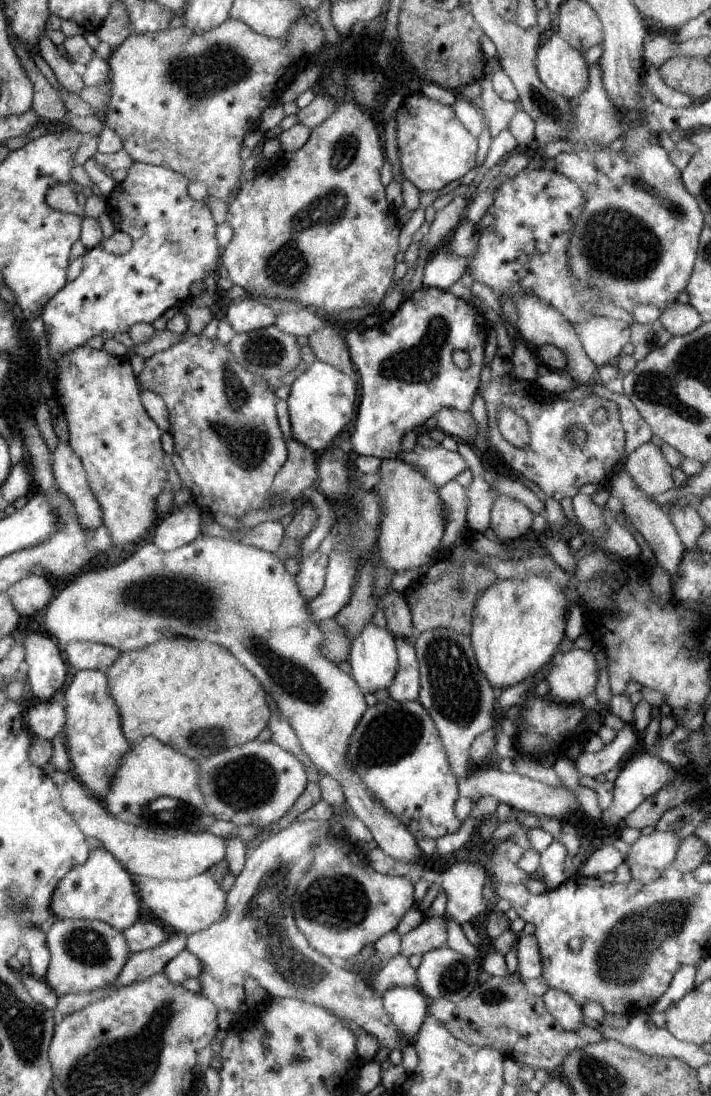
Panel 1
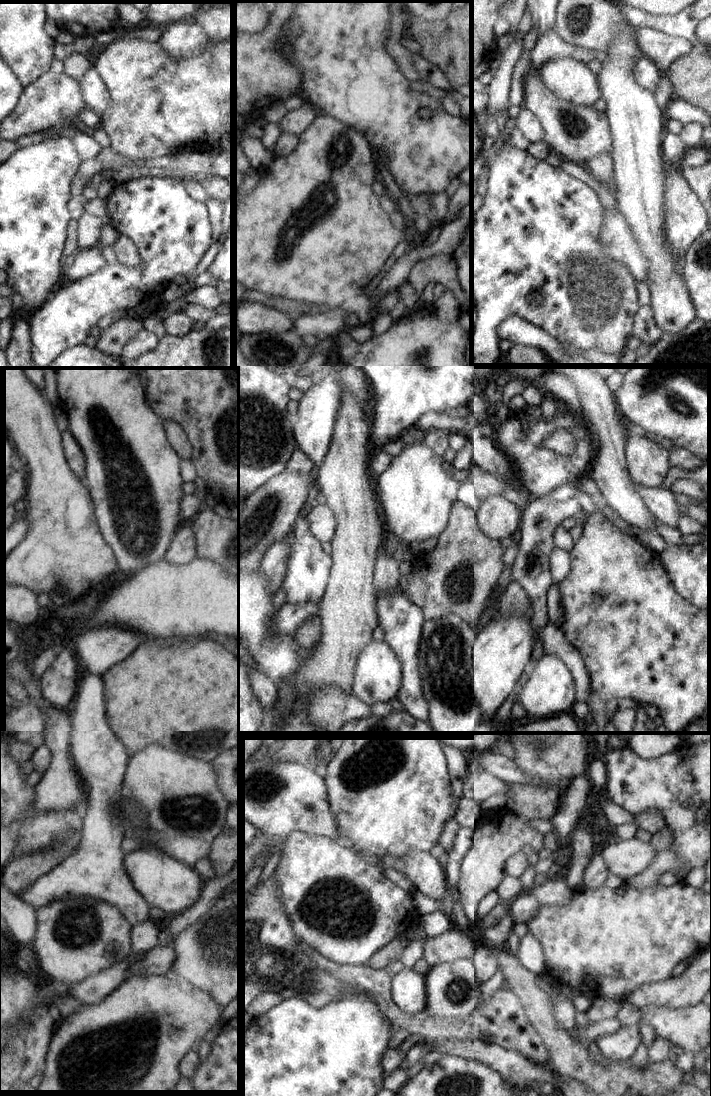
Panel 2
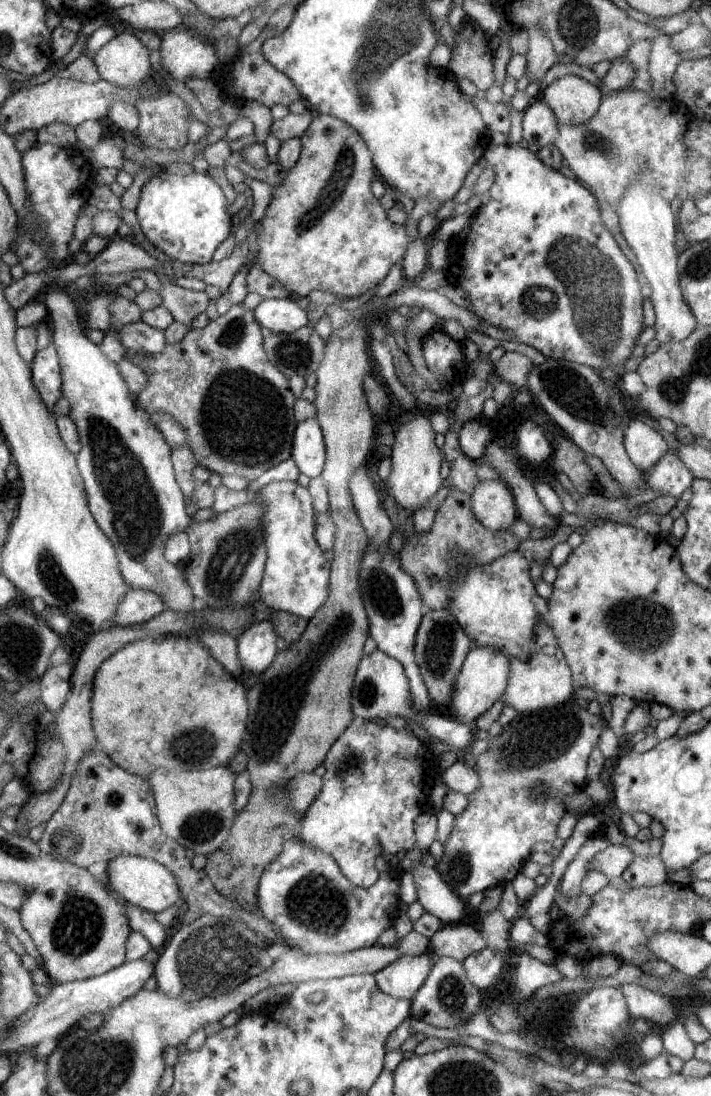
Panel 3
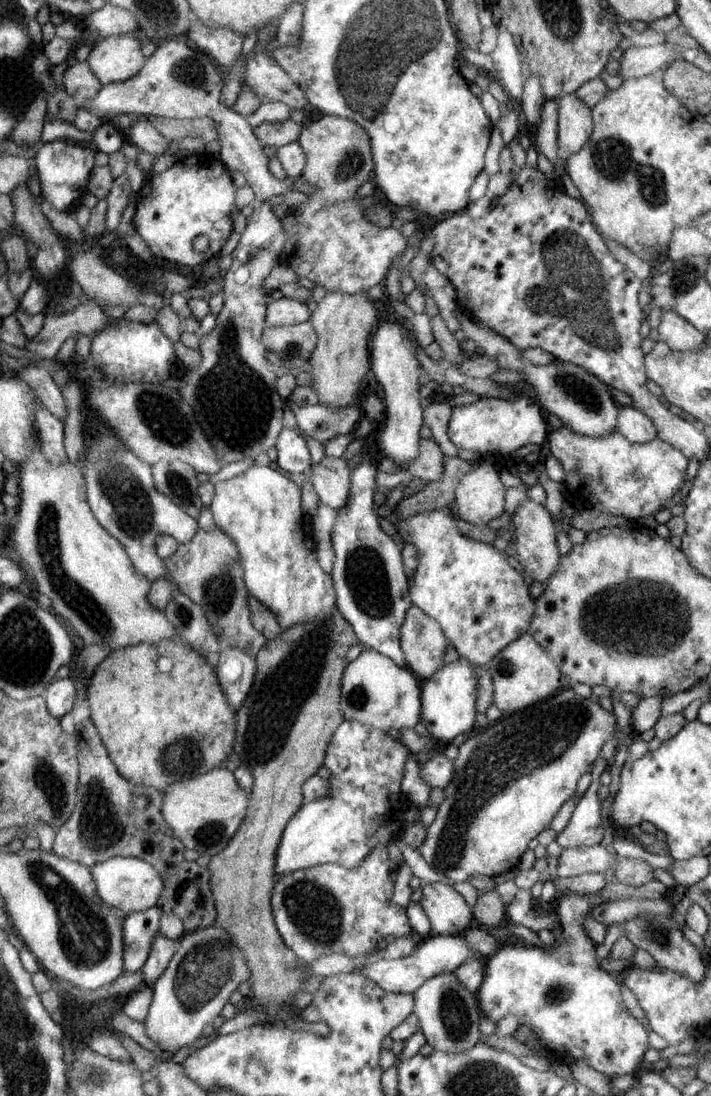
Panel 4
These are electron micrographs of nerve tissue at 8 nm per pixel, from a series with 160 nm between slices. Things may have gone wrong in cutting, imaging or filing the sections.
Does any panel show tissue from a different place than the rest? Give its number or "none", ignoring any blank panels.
none

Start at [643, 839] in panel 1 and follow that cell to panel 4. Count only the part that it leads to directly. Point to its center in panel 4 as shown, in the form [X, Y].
[595, 859]

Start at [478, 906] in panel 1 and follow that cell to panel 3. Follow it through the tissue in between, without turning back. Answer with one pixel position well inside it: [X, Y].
[492, 839]

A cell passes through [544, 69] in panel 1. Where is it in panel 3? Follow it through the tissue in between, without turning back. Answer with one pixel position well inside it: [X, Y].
[574, 101]

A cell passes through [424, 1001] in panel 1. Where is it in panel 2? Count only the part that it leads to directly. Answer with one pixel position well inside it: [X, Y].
[408, 991]

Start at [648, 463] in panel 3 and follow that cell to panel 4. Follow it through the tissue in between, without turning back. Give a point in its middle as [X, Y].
[632, 423]

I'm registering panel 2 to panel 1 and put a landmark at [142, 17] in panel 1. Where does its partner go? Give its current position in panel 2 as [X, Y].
[134, 21]

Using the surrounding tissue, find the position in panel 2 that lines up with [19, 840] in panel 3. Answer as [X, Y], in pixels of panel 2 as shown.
[19, 833]

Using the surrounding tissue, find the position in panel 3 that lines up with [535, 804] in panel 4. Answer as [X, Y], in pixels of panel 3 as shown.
[538, 808]

